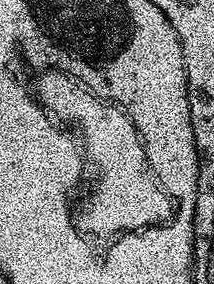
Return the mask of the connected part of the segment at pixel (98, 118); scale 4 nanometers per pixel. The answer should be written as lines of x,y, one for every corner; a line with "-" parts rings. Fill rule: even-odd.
45,70
40,75
35,82
35,92
45,90
45,96
37,98
37,103
46,112
81,124
81,132
85,132
85,140
89,140
89,152
93,152
93,160
101,164
101,184
97,184
97,192
93,192
93,204
81,212
85,237
93,240
93,236
105,236
105,240
109,240
109,236
152,230
169,223
175,211
173,201
149,168
141,136
129,115
116,104
93,95
82,81
65,72

